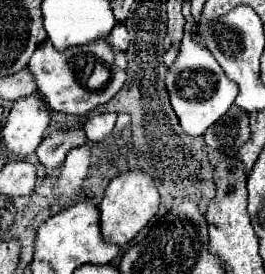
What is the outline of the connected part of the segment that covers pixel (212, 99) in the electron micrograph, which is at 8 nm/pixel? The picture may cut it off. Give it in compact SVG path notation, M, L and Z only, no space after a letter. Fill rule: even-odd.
M183 39L179 57L167 69L165 85L173 111L177 113L183 131L191 137L201 137L209 127L213 127L227 113L237 97L237 83L229 81L217 59L193 39Z

